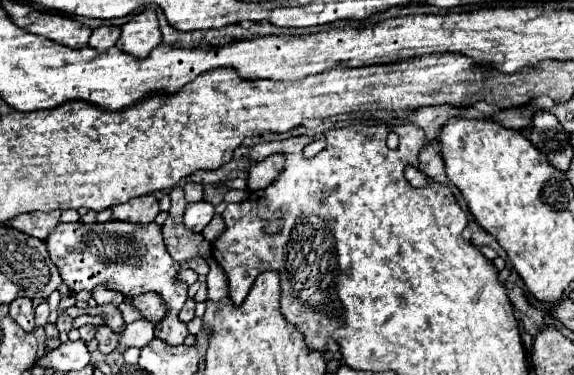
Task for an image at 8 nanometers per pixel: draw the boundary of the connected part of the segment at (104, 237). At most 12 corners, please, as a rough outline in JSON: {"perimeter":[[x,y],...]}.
{"perimeter":[[58,224],[48,254],[72,292],[160,294],[156,336],[182,344],[180,264],[160,226]]}

